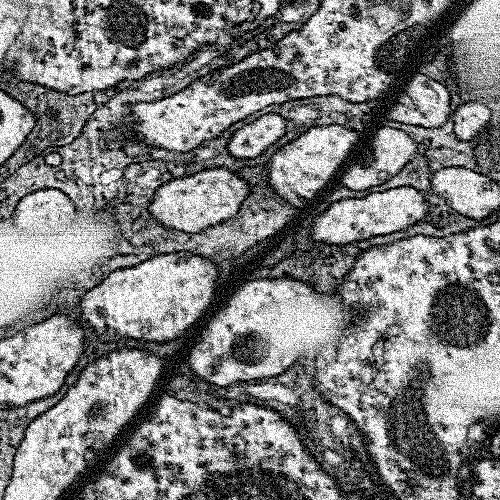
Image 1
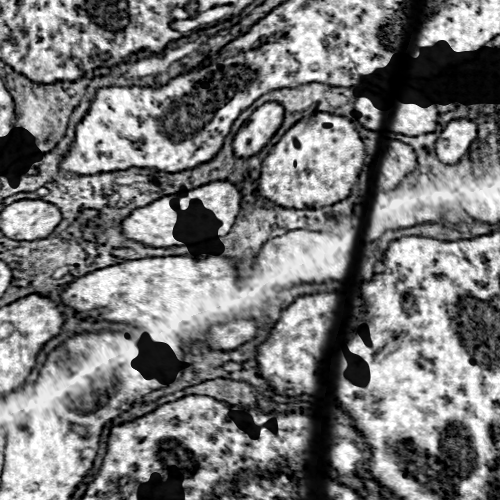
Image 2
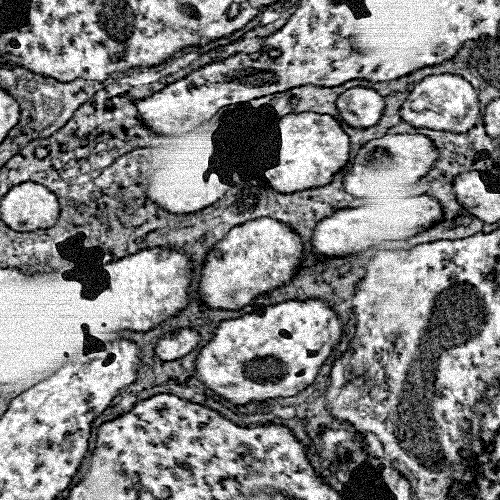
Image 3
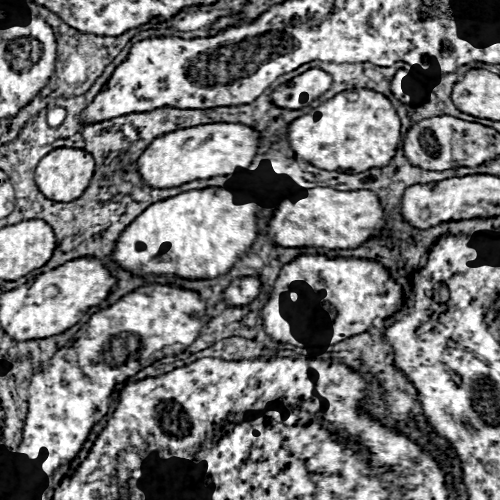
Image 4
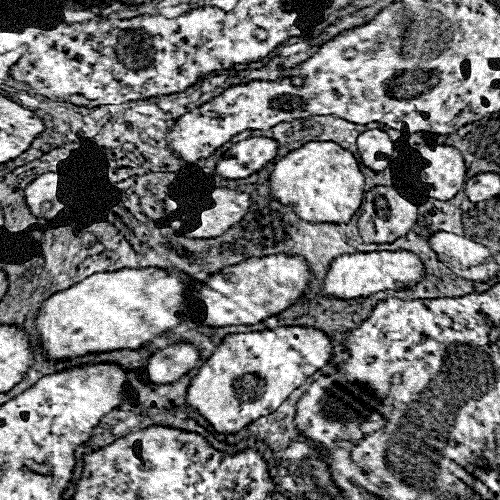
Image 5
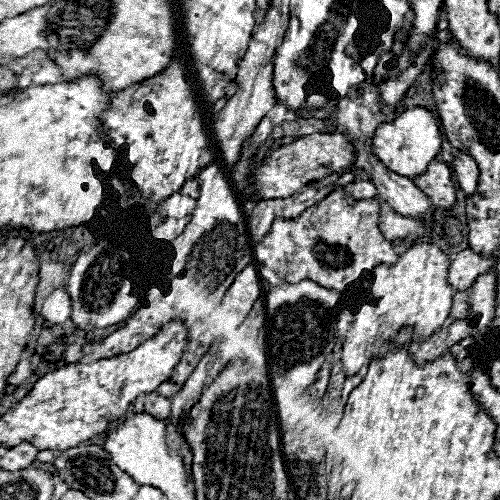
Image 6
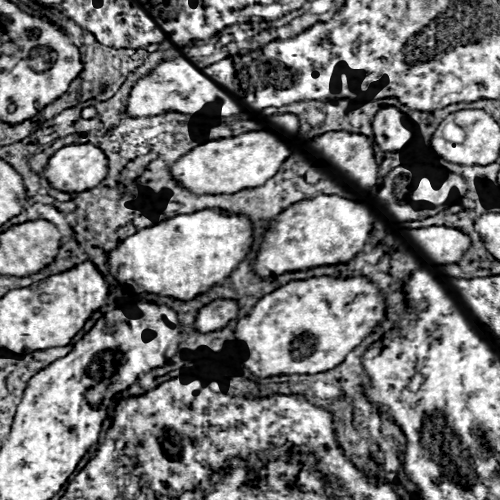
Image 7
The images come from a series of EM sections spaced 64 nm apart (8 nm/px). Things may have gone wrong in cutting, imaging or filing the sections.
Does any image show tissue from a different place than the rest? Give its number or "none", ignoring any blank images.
6

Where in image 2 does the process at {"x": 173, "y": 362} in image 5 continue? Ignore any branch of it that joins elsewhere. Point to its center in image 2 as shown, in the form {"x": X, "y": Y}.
{"x": 227, "y": 338}

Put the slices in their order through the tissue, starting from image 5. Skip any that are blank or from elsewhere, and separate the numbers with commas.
5, 3, 1, 7, 2, 4

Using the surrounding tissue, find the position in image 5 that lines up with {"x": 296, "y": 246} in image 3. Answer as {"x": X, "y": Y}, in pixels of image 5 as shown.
{"x": 316, "y": 280}

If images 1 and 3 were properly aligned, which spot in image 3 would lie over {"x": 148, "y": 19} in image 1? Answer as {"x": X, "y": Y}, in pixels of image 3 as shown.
{"x": 134, "y": 12}

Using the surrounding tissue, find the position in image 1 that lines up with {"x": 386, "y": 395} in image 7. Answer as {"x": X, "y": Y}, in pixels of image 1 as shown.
{"x": 352, "y": 394}

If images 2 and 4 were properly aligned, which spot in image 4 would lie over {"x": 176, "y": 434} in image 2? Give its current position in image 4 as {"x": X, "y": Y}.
{"x": 180, "y": 397}

